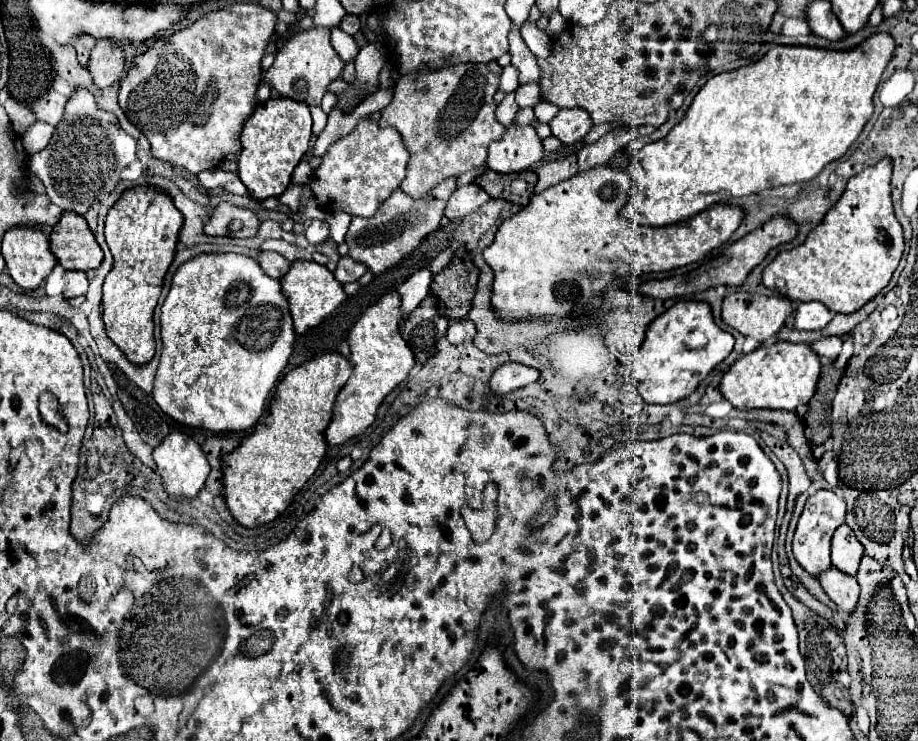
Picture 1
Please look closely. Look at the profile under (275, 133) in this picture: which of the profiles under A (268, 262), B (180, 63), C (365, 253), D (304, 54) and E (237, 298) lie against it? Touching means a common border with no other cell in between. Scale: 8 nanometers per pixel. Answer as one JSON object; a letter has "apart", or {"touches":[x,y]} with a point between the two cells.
{"A":"apart","B":{"touches":[240,133]},"C":"apart","D":{"touches":[295,100]},"E":"apart"}

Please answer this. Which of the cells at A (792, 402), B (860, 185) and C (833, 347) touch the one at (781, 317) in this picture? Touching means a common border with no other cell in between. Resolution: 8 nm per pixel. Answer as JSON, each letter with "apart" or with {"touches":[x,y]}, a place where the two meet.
{"A":{"touches":[767,341]},"B":{"touches":[788,298]},"C":"apart"}

